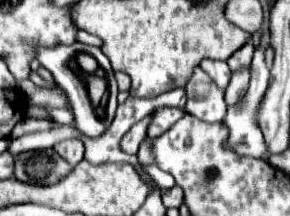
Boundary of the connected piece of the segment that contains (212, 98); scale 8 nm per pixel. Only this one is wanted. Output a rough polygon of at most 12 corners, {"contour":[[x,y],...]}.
{"contour":[[195,69],[187,83],[187,113],[221,123],[223,91]]}

